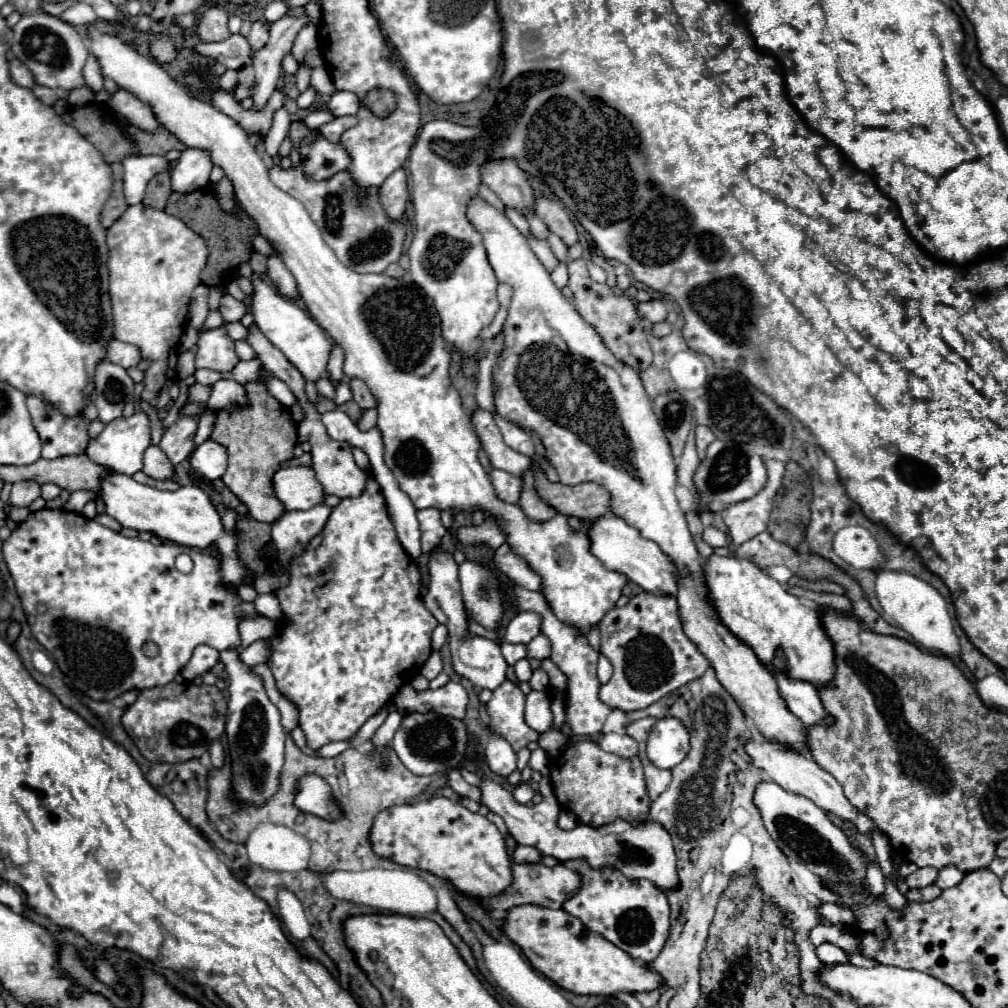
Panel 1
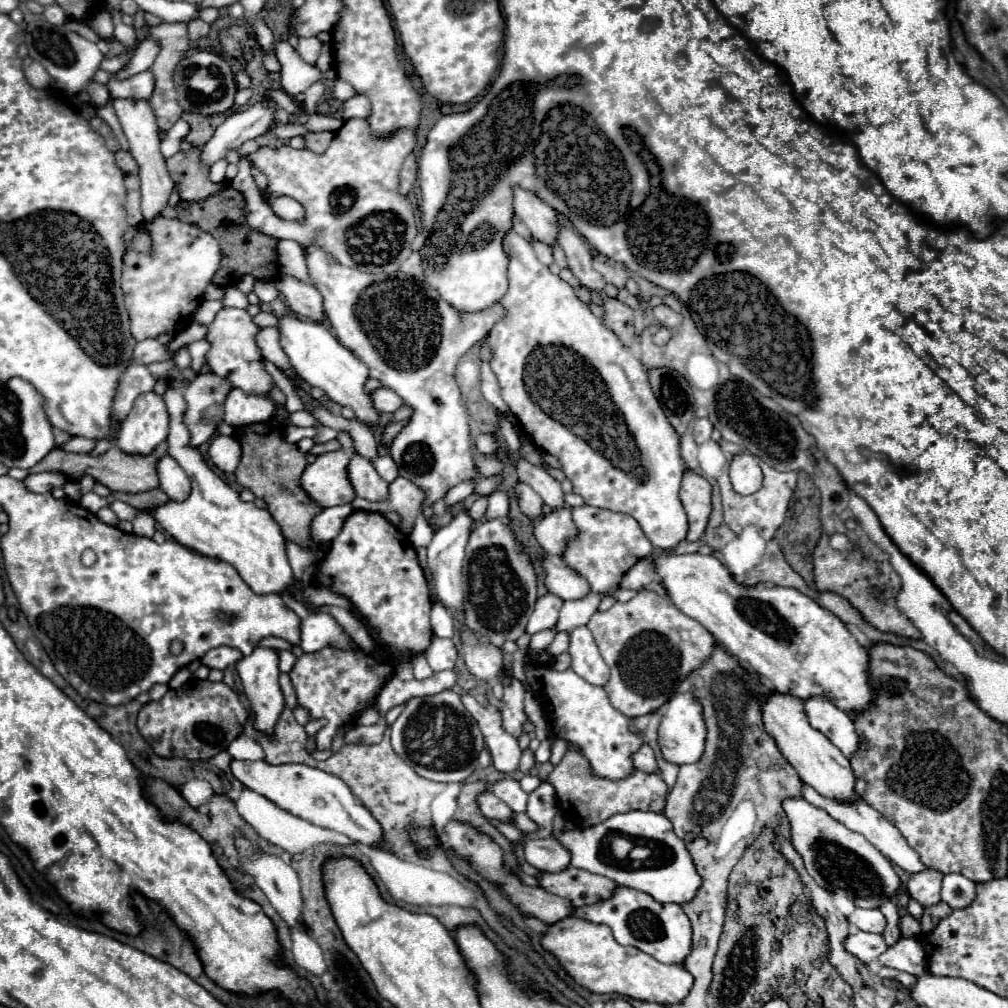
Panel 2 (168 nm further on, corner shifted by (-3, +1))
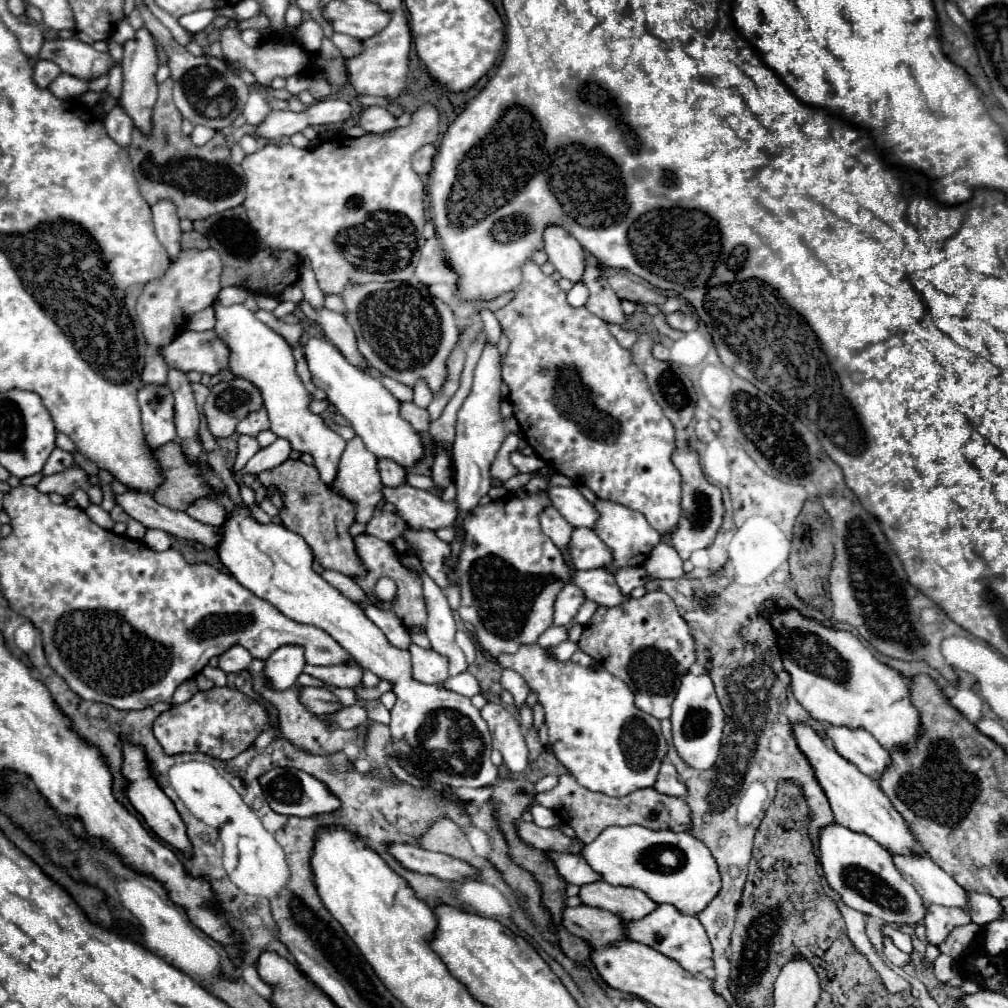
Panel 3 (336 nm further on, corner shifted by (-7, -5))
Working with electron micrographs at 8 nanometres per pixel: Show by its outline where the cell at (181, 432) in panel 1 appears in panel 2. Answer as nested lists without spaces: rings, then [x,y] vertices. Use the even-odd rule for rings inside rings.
[[[197,374],[197,378],[185,388],[183,398],[187,410],[183,424],[189,430],[189,444],[201,446],[213,434],[223,420],[223,402],[233,386],[217,374]]]

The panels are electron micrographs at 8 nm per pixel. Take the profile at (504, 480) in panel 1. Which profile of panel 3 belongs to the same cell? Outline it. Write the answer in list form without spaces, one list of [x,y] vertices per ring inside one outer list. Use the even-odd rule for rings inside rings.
[[[549,506],[541,512],[541,528],[557,544],[557,548],[567,556],[573,526],[553,506]]]

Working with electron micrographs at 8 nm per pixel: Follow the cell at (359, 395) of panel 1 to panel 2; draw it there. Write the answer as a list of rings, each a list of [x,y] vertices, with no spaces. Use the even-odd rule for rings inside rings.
[[[377,388],[377,392],[371,392],[371,400],[379,412],[387,412],[387,414],[403,406],[401,398],[393,390],[387,390],[387,388]]]

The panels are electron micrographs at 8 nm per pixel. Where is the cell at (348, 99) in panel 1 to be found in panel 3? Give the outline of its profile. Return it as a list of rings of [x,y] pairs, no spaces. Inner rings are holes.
[[[369,106],[363,110],[361,114],[361,128],[373,134],[381,134],[387,130],[397,128],[401,122],[397,118],[393,118],[385,108],[381,106]]]

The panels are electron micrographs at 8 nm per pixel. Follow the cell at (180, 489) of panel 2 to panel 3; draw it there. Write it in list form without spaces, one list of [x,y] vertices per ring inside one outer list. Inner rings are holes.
[[[199,498],[195,500],[189,508],[187,514],[203,524],[211,524],[215,528],[221,528],[225,524],[225,518],[229,516],[229,512],[225,510],[225,506],[217,500],[209,500],[209,498]]]

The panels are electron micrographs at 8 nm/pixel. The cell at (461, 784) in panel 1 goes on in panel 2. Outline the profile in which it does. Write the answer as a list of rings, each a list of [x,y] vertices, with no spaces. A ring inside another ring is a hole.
[[[491,790],[477,794],[477,804],[479,804],[483,816],[487,816],[487,818],[499,818],[503,822],[509,822],[511,814],[513,814],[513,810],[505,802],[501,802]]]

